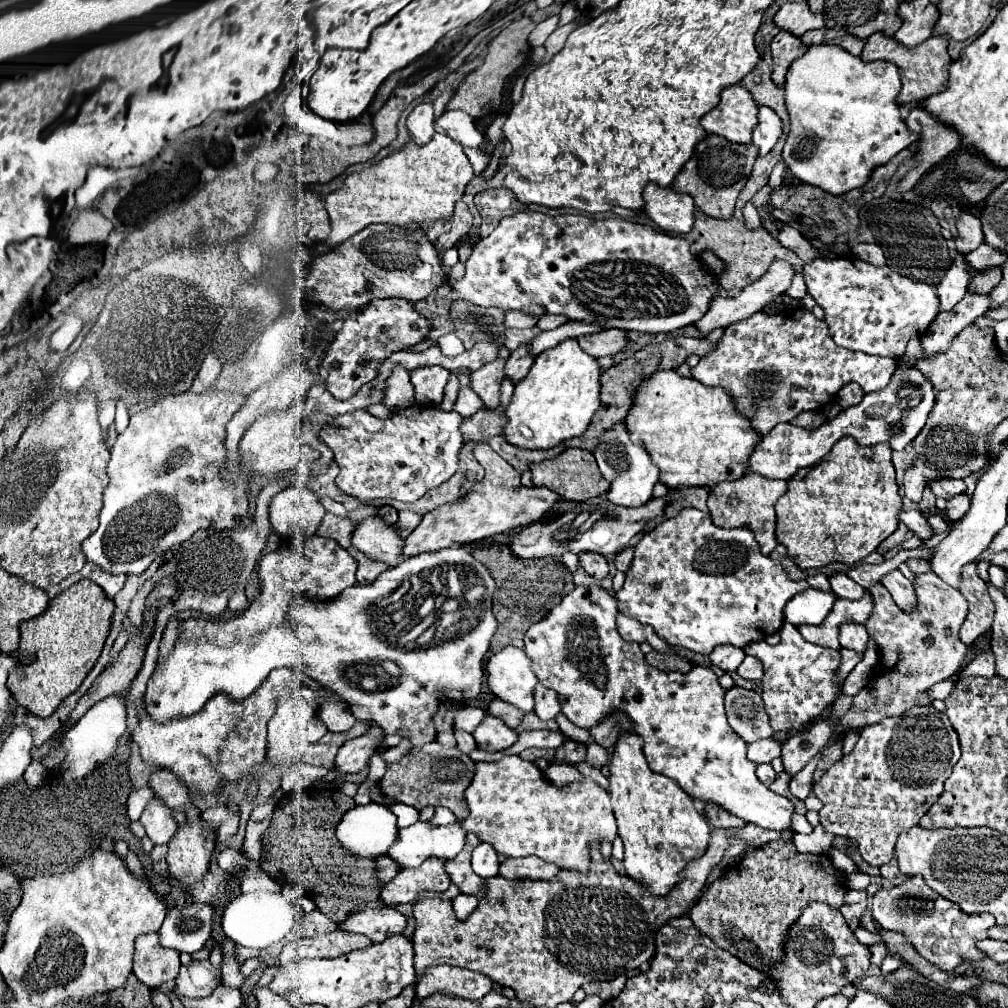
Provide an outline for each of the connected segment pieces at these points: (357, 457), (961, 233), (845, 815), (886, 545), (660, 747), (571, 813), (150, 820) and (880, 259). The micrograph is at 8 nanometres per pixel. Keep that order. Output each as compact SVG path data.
M412 405L384 419L360 409L332 417L324 423L318 437L332 449L340 467L336 477L340 491L366 505L372 505L376 499L412 503L458 471L458 451L462 447L458 427L462 421L456 411L442 411L440 407Z
M962 213L956 221L956 227L958 227L958 237L956 237L956 251L958 253L968 255L976 247L980 247L980 243L984 243L982 223L974 215Z
M914 707L900 717L884 717L880 723L864 727L854 751L834 763L820 777L820 781L814 783L812 793L824 803L824 807L818 811L820 825L832 835L856 839L862 859L872 867L882 867L894 857L896 837L918 825L920 817L942 795L944 781L952 775L958 759L958 735L950 725L946 713L940 713L934 707Z
M900 523L900 525L898 525L898 529L896 529L896 531L894 531L890 537L886 537L886 539L884 539L884 541L878 545L878 549L876 549L876 551L878 551L880 555L888 553L892 547L898 547L898 545L900 545L900 543L906 539L906 533L908 533L906 525L904 525L904 523Z
M598 585L576 587L542 621L528 629L524 637L524 651L532 661L532 671L544 687L556 691L562 705L562 713L574 725L590 729L594 725L600 725L614 711L622 711L630 719L632 731L642 737L642 751L654 773L674 779L692 799L702 803L714 803L728 813L744 819L746 823L774 831L790 829L794 805L786 797L772 793L766 785L758 781L758 765L748 761L744 739L734 733L732 727L726 723L726 691L720 687L714 671L708 667L694 667L688 673L666 673L650 667L644 659L644 653L640 651L640 645L624 641L616 631L616 615L618 601L616 597L608 595L608 591Z
M506 755L496 763L476 763L464 799L470 815L462 827L506 857L536 855L562 869L578 867L580 873L586 873L590 865L588 845L604 839L614 841L618 835L610 795L598 783L582 777L580 783L558 789L544 781L534 763L518 755Z
M154 795L154 799L148 803L148 807L144 809L144 813L140 817L140 823L146 829L146 835L156 845L168 843L176 835L178 823L174 821L174 817L170 813L172 813L170 807L158 795Z
M860 243L860 245L854 245L852 247L852 253L858 257L858 259L864 259L866 263L872 263L876 267L882 267L886 265L886 259L884 259L884 253L878 245L866 245L866 243Z

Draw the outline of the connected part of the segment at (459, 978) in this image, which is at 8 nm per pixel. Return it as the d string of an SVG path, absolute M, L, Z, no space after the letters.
M432 965L426 967L424 975L414 983L414 999L426 999L434 991L442 991L470 1001L480 1001L486 993L492 991L492 979L460 967Z

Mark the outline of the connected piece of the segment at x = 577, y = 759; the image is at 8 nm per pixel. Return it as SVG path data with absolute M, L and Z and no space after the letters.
M568 739L560 749L556 749L556 757L552 763L566 763L566 765L578 765L586 757L586 745Z

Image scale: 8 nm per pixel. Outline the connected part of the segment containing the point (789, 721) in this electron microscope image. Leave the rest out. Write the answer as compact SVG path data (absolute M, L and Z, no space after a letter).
M790 623L782 625L778 645L756 641L744 647L744 653L762 661L762 701L770 715L770 725L776 731L792 733L810 727L810 723L818 721L830 707L830 703L834 703L842 695L842 687L838 681L840 652L806 643L800 631Z

